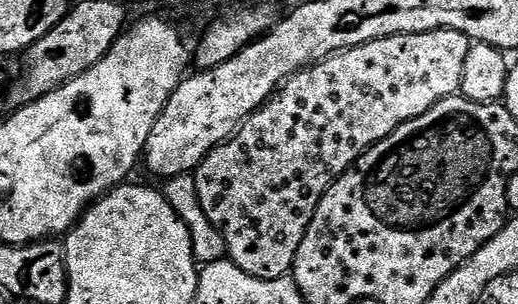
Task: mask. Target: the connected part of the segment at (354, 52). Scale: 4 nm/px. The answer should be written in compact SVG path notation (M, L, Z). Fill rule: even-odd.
M441 29L440 31L430 31L429 33L413 33L412 35L394 35L384 39L374 39L365 45L348 47L346 51L340 51L337 55L331 55L327 59L316 63L313 67L305 67L298 71L296 75L291 76L278 92L271 96L262 107L258 107L252 115L247 118L238 131L223 143L193 173L195 184L197 185L197 197L201 197L201 209L205 209L205 217L213 221L217 233L225 237L225 245L231 262L236 263L249 277L261 277L262 279L276 279L282 275L291 275L297 249L301 249L301 241L313 221L313 213L317 213L317 205L321 197L333 184L339 180L342 175L355 164L360 157L373 145L385 141L401 125L421 117L421 113L429 113L433 105L445 101L451 95L458 95L461 92L461 73L465 73L465 57L469 57L469 49L472 40L465 33L457 33L453 29Z

